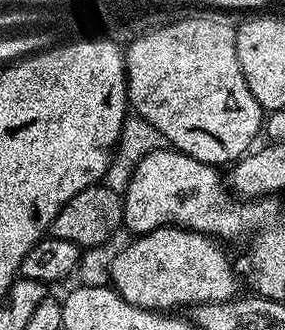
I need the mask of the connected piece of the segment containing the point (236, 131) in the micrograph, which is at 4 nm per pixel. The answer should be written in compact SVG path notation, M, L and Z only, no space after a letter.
M221 20L173 22L148 31L141 37L138 49L130 51L124 60L123 79L128 103L132 111L155 126L176 151L204 164L232 165L254 147L253 139L263 128L263 109L255 94L251 94L239 66L234 25Z

